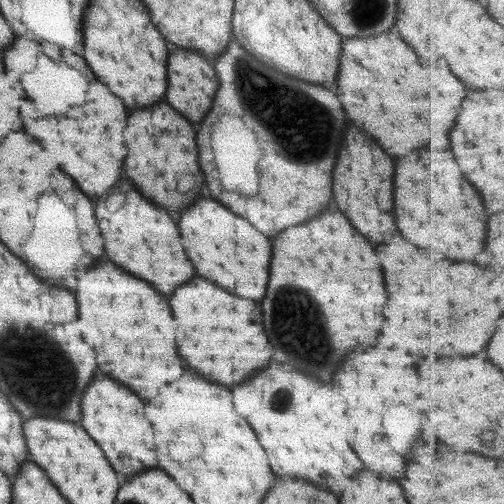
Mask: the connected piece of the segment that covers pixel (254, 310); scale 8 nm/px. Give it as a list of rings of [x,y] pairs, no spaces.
[[[193,278],[173,292],[169,298],[169,308],[173,320],[177,322],[177,332],[191,338],[191,342],[175,342],[179,356],[203,380],[233,388],[267,366],[273,348],[269,346],[261,326],[257,302],[241,300],[223,292],[215,284]]]

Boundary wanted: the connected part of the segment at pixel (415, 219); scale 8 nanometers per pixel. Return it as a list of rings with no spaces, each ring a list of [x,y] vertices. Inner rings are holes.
[[[451,150],[439,152],[417,152],[395,164],[395,190],[393,190],[393,204],[395,204],[395,224],[399,234],[413,242],[417,248],[423,250],[439,250],[447,258],[455,262],[475,262],[475,256],[485,248],[487,236],[487,212],[477,188],[465,178],[459,164],[453,160],[455,154]]]

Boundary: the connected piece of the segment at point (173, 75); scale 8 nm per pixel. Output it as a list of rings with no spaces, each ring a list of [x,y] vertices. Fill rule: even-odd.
[[[170,47],[167,60],[167,94],[165,102],[175,108],[183,118],[197,127],[212,107],[218,80],[211,63],[199,56],[192,50],[186,48]],[[175,50],[175,52],[171,52]]]

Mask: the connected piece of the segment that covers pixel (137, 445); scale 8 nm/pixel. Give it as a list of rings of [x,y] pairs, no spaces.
[[[99,374],[93,378],[81,400],[81,426],[103,450],[113,470],[123,472],[127,478],[131,478],[137,472],[157,466],[151,426],[143,418],[143,402],[135,394]]]

